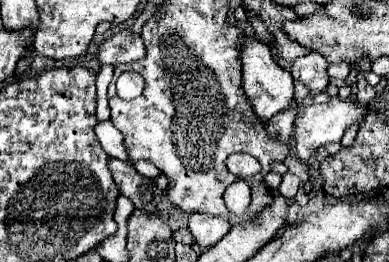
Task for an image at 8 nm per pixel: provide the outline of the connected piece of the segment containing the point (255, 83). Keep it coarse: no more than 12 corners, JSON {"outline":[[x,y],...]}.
{"outline":[[246,36],[244,92],[256,114],[294,98],[292,76],[270,48]]}

